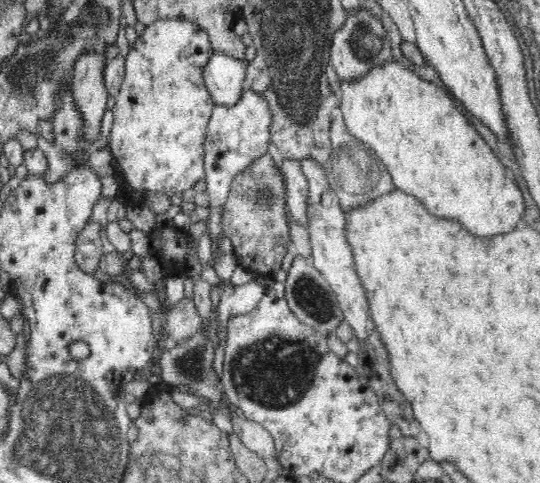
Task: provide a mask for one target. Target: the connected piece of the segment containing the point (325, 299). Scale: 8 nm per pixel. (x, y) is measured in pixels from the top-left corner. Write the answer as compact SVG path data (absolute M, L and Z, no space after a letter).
M295 256L285 282L285 298L290 310L295 313L301 323L307 324L314 333L334 333L344 321L343 311L339 309L339 301L325 278L314 268L311 258Z

